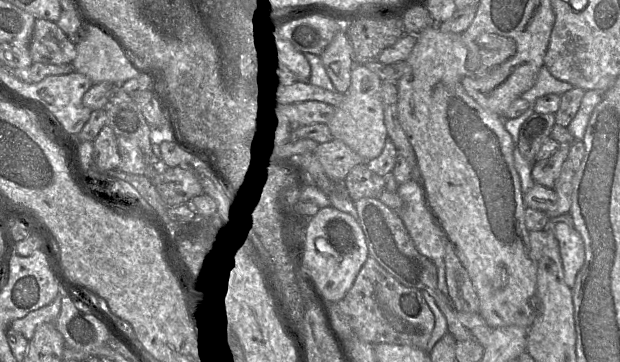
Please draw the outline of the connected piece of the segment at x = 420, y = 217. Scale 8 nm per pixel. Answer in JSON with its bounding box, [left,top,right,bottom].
[397,181,450,298]

